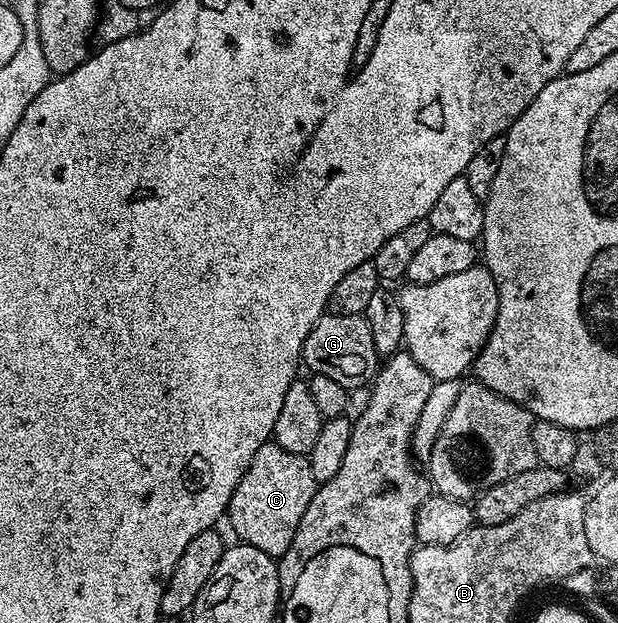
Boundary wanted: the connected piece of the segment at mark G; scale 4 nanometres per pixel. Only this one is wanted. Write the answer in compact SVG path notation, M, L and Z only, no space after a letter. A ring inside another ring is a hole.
M326 313L319 321L315 321L311 333L307 333L301 349L301 363L304 370L306 367L306 372L331 377L331 381L352 389L364 387L370 382L371 376L378 370L379 357L370 341L370 333L362 316Z

